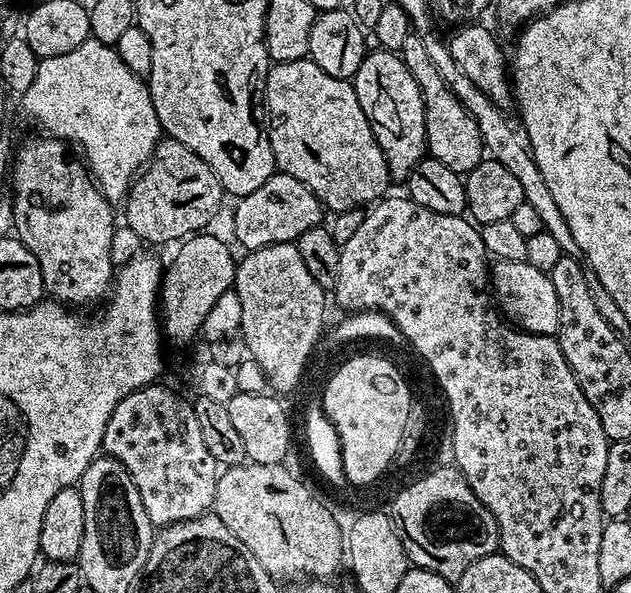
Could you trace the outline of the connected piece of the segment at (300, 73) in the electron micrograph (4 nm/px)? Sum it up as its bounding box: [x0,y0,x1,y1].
[263,57,390,212]

